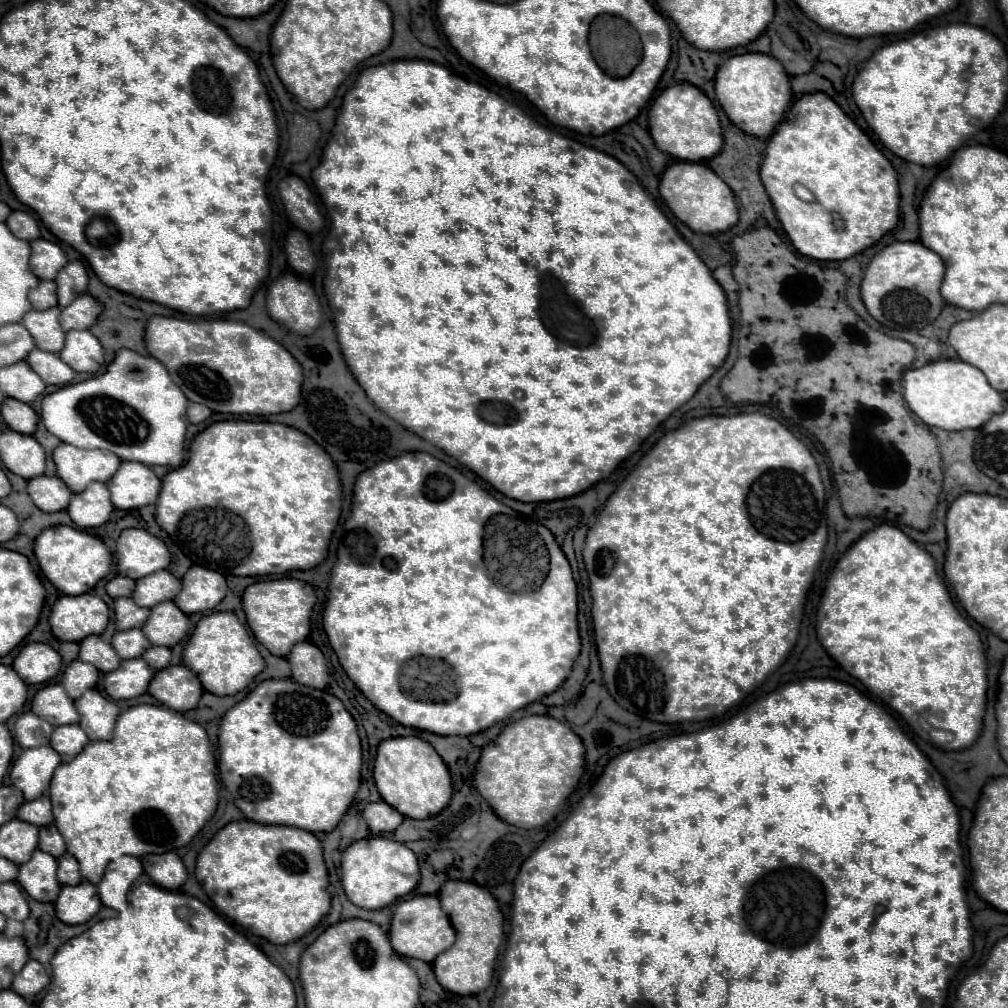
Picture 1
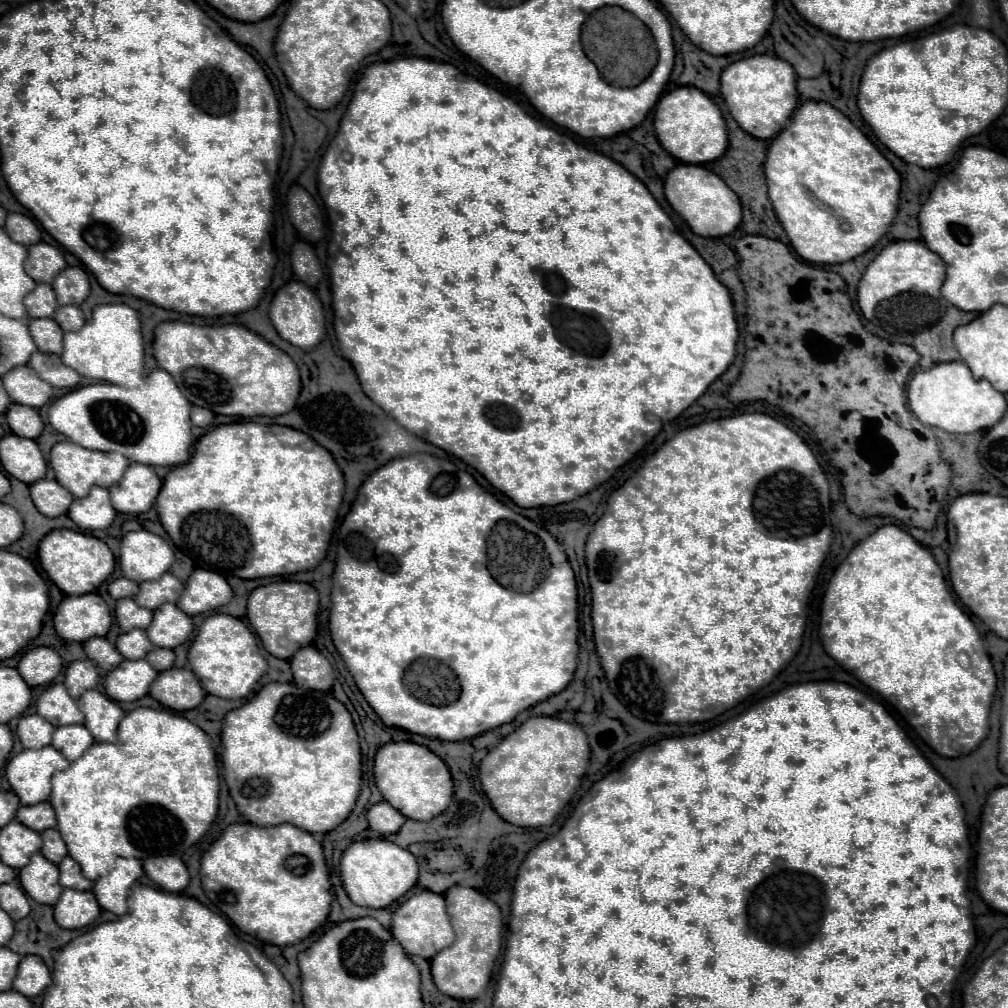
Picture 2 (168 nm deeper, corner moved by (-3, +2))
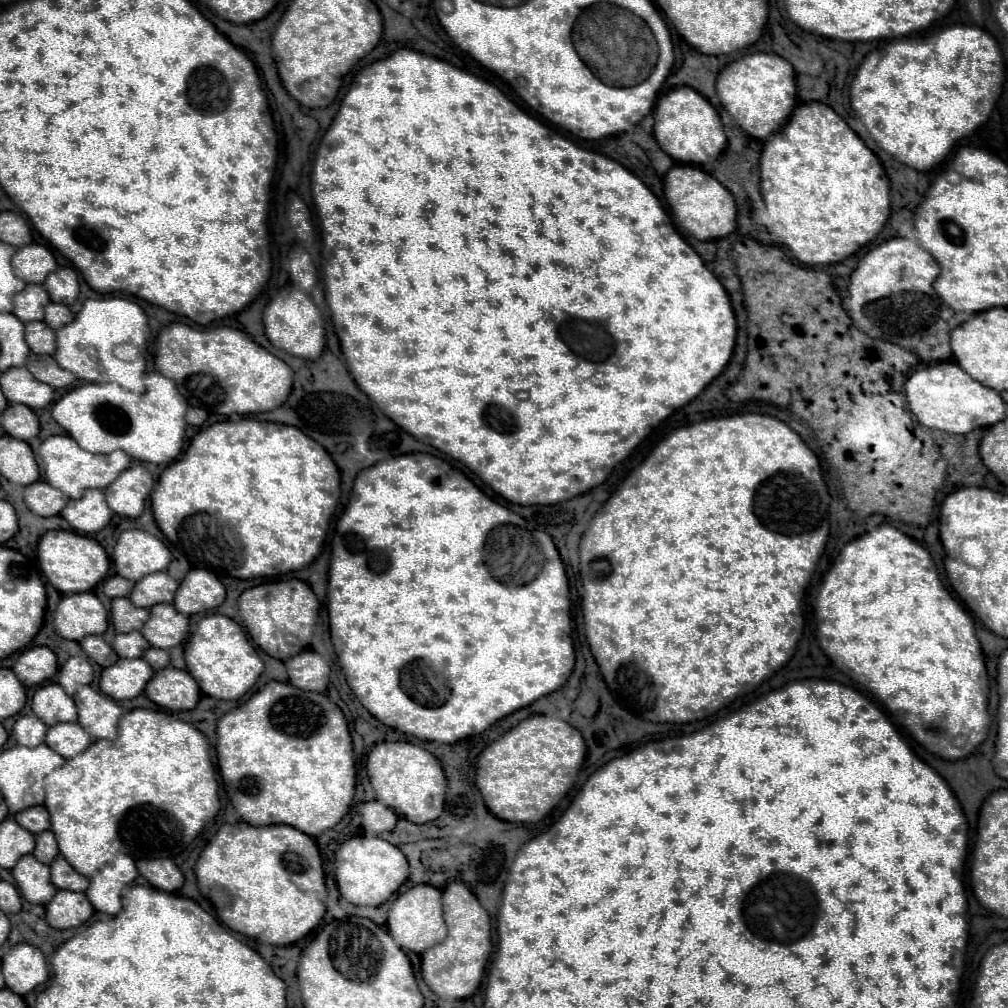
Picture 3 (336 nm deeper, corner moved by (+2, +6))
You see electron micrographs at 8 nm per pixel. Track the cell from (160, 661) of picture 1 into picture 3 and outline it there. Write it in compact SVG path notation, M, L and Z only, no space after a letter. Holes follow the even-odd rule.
M149 648L143 658L151 664L153 670L161 670L165 666L169 666L169 652L167 650L159 650L159 648Z

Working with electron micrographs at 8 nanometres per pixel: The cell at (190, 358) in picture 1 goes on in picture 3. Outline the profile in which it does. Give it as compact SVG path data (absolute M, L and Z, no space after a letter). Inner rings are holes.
M181 322L169 324L157 336L155 366L177 384L191 406L223 416L275 410L285 404L293 382L293 370L283 360L255 344L249 334L227 326L197 330Z

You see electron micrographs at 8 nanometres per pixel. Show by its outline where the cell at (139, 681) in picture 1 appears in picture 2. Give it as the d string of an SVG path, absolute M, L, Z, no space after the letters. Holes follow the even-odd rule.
M124 660L106 676L106 694L118 702L132 702L148 694L158 672L146 660Z

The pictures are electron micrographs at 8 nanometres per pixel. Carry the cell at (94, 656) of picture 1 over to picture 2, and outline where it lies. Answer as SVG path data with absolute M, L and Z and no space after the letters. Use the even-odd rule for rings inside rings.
M94 636L90 640L84 642L84 650L86 650L86 656L96 662L102 670L112 670L116 668L124 658L120 656L120 652L116 650L114 644L110 644L106 638L102 636Z

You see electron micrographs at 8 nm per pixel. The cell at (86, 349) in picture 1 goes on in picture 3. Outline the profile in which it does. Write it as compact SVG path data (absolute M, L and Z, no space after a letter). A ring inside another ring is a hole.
M122 296L87 299L73 322L59 328L55 336L57 364L63 370L73 372L79 380L111 382L135 394L145 392L146 349L144 352L143 346L148 346L150 330L147 316L139 304Z

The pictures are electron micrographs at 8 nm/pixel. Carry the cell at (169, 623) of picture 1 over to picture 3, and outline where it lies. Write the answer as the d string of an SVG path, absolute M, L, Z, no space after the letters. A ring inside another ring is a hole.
M157 604L155 608L151 608L151 618L147 620L141 632L151 646L169 650L183 642L187 628L187 616L175 612L173 604Z

